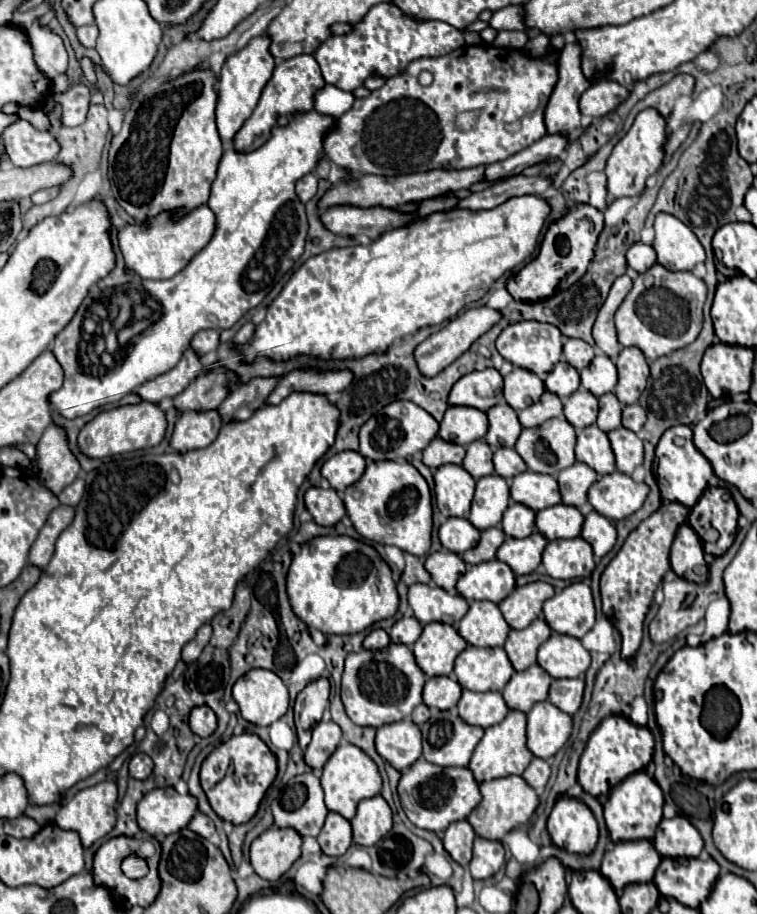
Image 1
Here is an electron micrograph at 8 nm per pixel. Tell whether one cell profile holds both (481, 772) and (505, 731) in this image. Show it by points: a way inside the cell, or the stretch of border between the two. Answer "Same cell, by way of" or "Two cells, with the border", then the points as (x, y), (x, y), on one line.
Same cell, by way of (499, 753)

